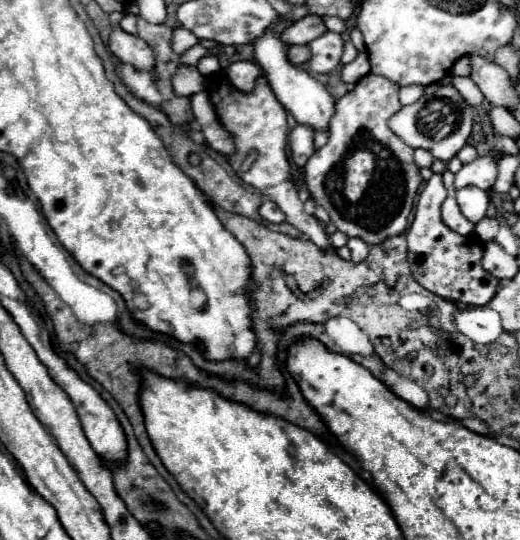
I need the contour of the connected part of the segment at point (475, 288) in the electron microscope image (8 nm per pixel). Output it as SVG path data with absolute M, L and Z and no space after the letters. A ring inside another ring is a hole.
M435 173L425 183L419 195L419 201L415 207L415 219L407 233L407 261L409 261L411 273L419 285L423 285L427 291L443 299L463 301L467 305L487 305L497 293L499 279L495 279L491 273L483 271L481 267L481 257L483 257L481 241L475 235L463 237L451 231L443 223L441 203L445 201L445 197L447 197L447 189L443 185L443 175ZM479 245L481 245L481 251L479 251Z

